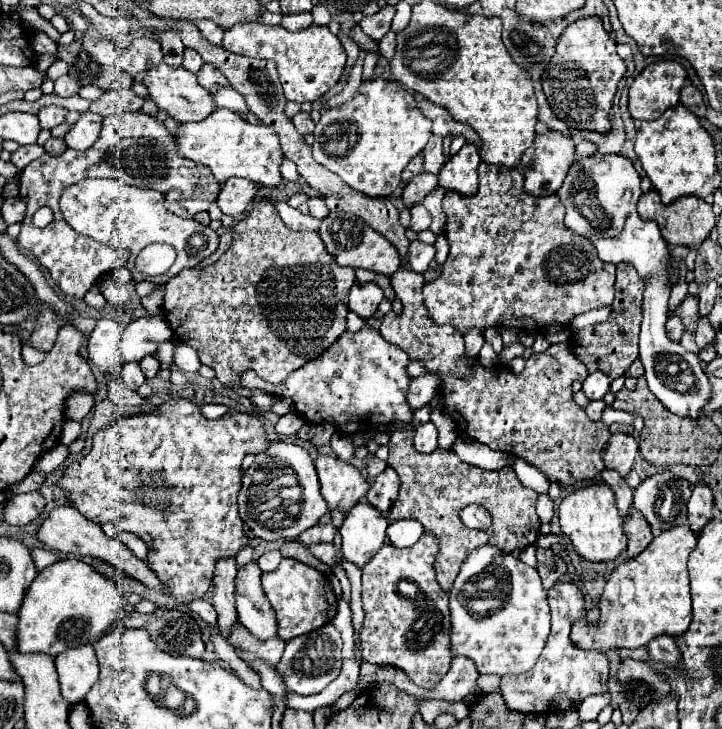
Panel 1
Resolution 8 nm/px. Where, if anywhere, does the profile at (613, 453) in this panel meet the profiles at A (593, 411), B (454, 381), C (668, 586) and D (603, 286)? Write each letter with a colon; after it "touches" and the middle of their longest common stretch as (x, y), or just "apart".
A: apart
B: touches (603, 450)
C: apart
D: apart

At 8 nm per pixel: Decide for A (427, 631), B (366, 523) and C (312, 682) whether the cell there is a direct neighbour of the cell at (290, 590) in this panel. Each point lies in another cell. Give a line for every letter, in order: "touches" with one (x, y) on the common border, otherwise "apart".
A: apart
B: apart
C: touches (308, 633)

